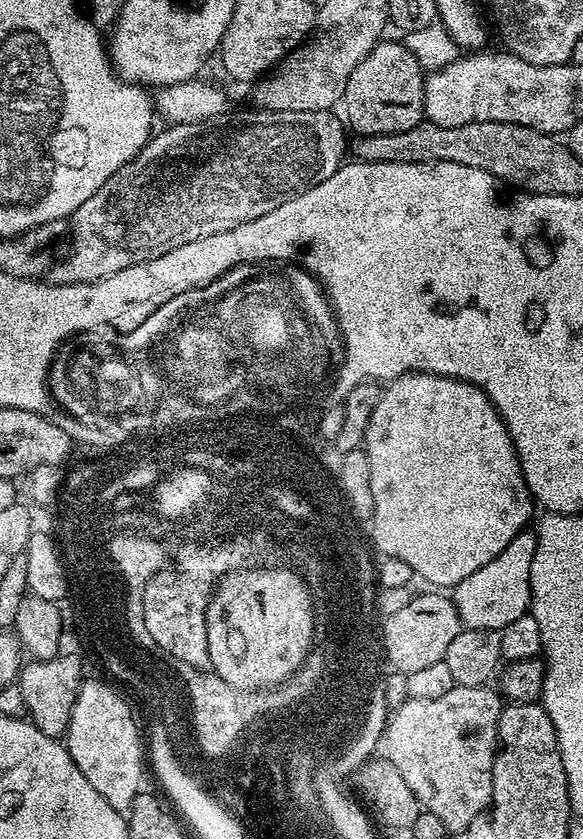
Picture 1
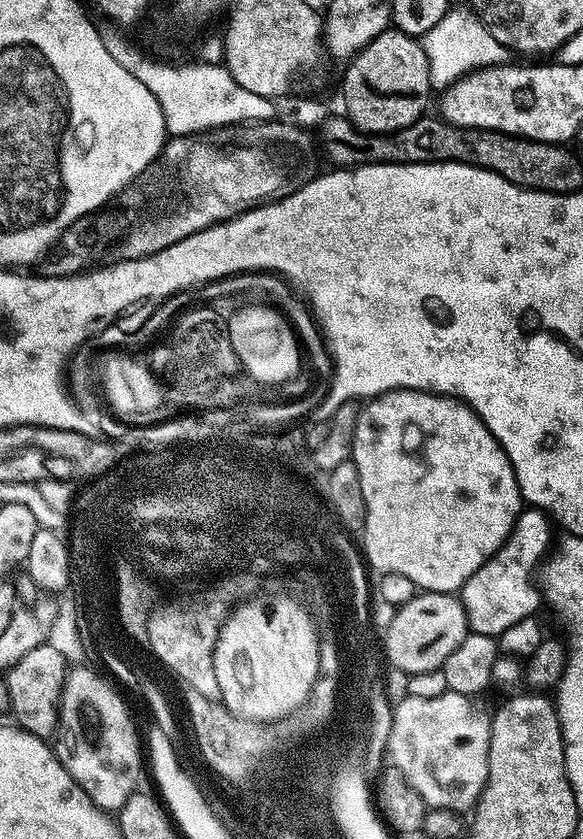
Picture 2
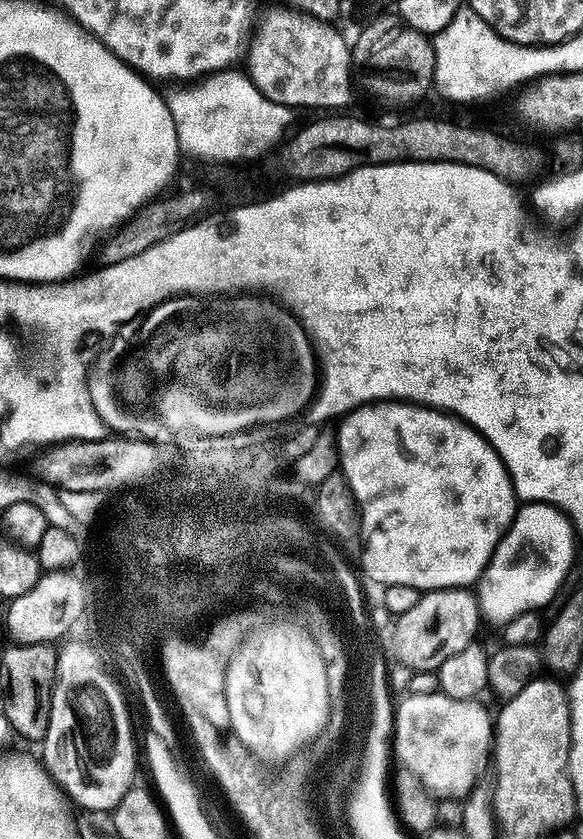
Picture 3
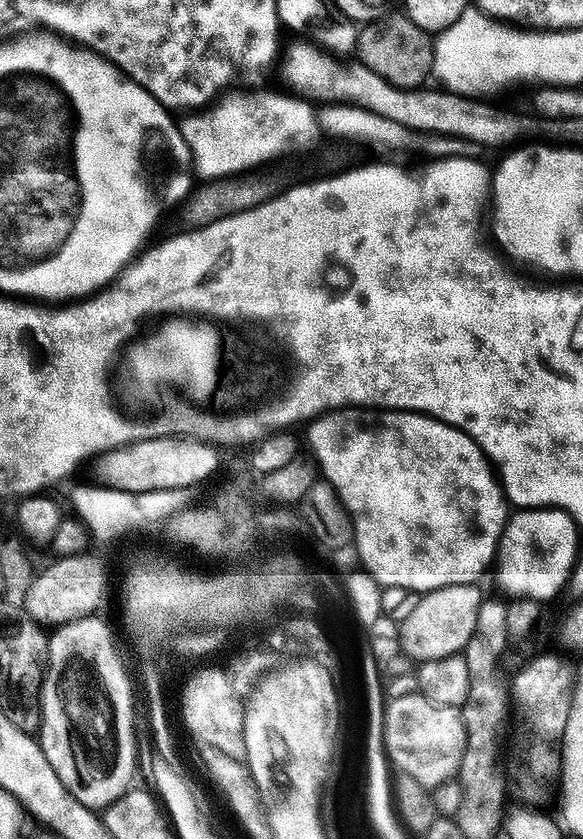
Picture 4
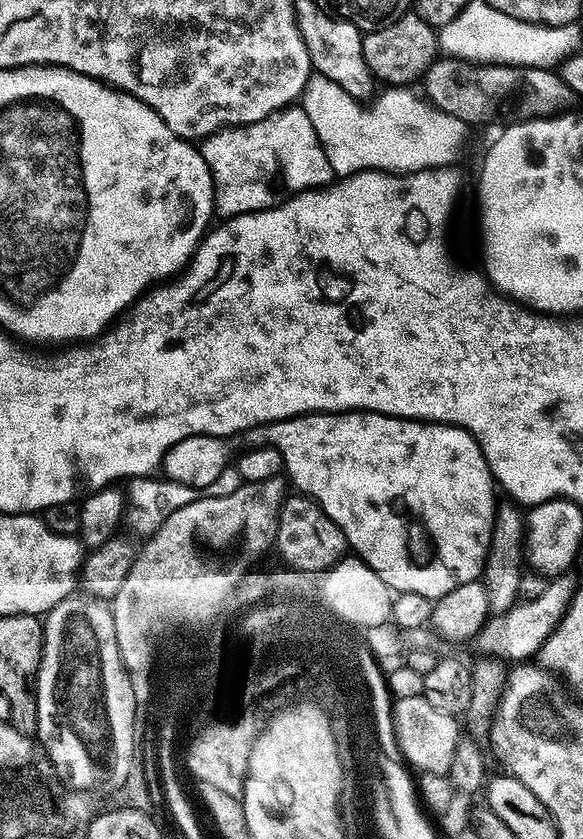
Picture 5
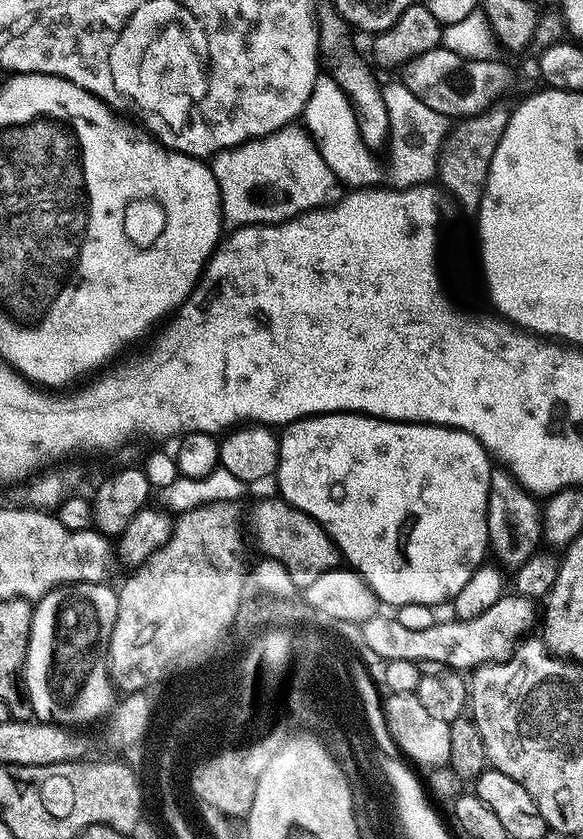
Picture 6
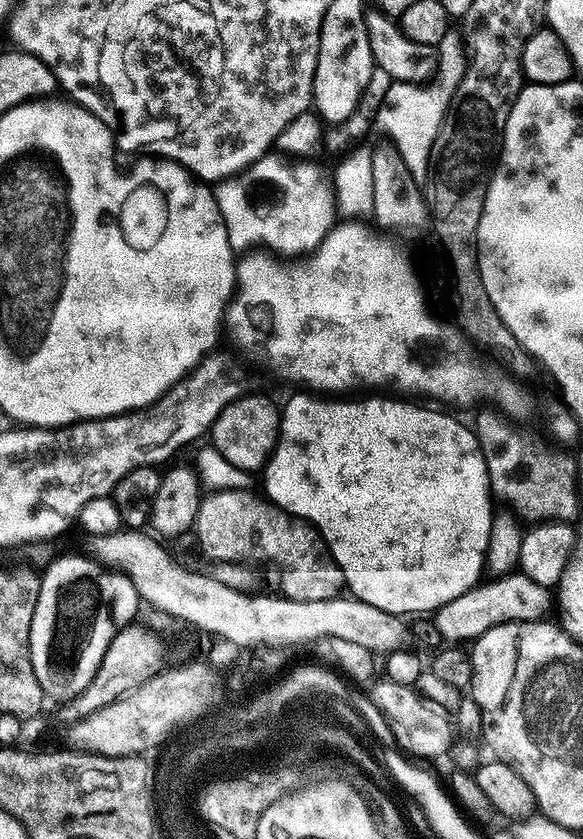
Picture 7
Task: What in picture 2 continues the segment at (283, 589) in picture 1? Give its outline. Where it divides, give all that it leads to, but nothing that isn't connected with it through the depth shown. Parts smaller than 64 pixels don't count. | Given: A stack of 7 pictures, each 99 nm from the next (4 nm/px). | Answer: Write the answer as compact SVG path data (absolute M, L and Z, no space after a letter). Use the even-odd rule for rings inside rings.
M264 602L241 603L220 628L212 670L218 678L219 699L229 712L256 722L283 721L295 704L303 705L311 697L319 676L308 620L299 610L275 611Z

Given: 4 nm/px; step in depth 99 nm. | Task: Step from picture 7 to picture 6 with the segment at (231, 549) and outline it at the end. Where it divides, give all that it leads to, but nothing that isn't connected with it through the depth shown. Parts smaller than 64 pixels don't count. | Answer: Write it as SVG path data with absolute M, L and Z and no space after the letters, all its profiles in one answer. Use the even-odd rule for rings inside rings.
M283 498L276 500L260 500L252 508L252 513L248 516L248 526L246 528L252 531L252 536L256 539L256 544L261 548L265 557L272 557L278 562L284 564L289 578L297 589L306 589L312 582L317 581L322 574L327 571L339 569L342 564L340 552L336 549L336 544L326 534L322 524L314 519L310 514L298 510L294 505L288 504Z

